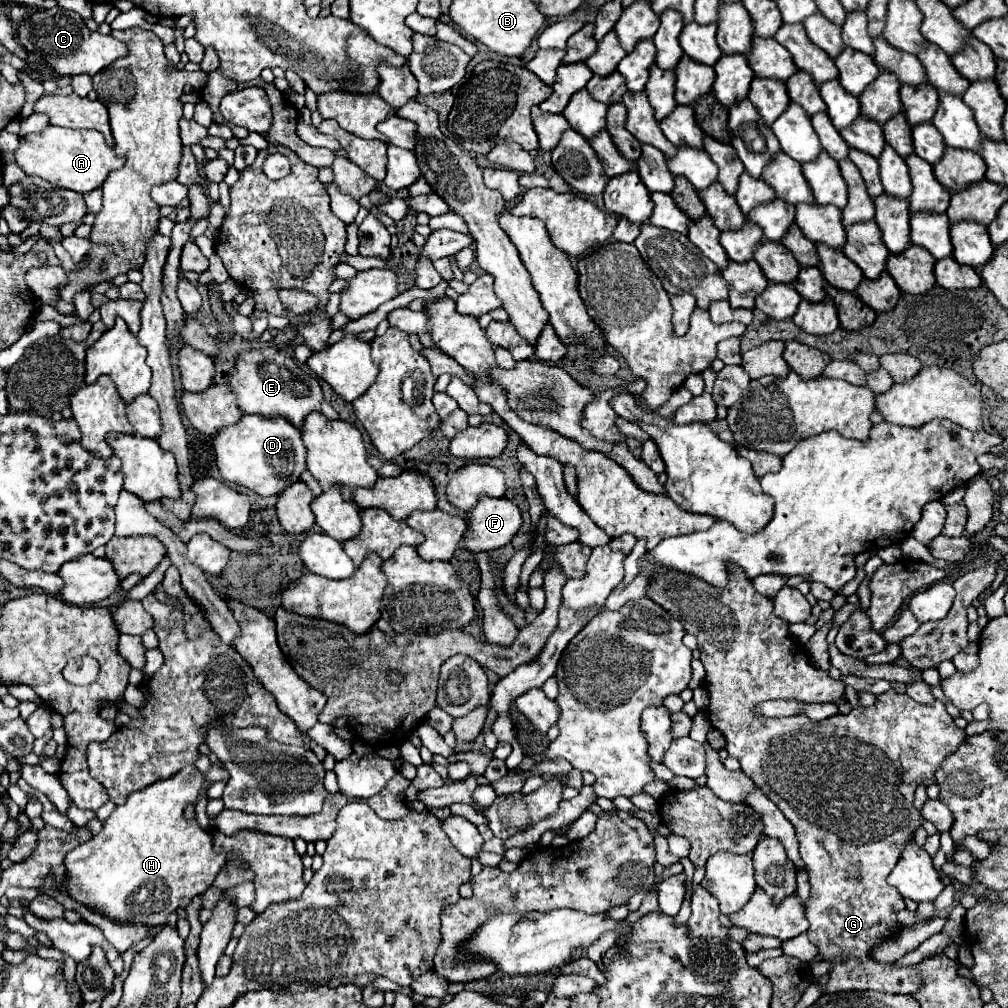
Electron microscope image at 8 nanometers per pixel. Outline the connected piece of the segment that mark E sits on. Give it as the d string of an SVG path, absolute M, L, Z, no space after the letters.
M274 344L242 352L230 374L230 388L238 396L238 406L244 414L260 414L268 418L284 416L294 428L302 428L304 418L310 412L320 412L324 402L320 382L300 368L288 352Z

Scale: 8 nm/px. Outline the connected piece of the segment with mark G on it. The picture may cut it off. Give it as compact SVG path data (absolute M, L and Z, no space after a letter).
M736 566L730 568L730 584L724 588L724 590L718 590L718 588L712 588L710 584L706 584L704 580L698 580L694 576L688 576L688 574L678 574L678 572L668 572L668 570L660 570L656 572L658 576L654 578L654 584L650 586L648 590L648 596L658 602L662 608L666 608L674 618L678 618L686 632L694 632L696 638L698 638L698 650L700 650L700 662L704 664L706 668L706 690L710 692L710 704L708 704L708 718L712 722L714 728L718 728L724 738L728 740L726 748L728 748L728 754L736 760L740 760L742 764L742 772L752 778L756 782L758 788L762 788L762 792L784 812L784 816L788 816L788 820L792 822L792 826L796 828L796 836L798 836L798 842L800 842L800 856L804 860L804 864L808 864L808 876L810 876L810 886L812 886L812 892L810 892L810 900L806 904L806 918L810 922L810 928L808 928L808 938L812 940L812 944L818 946L818 954L824 958L824 960L830 960L834 962L832 970L830 970L830 980L828 984L824 986L824 992L828 994L834 994L834 992L844 992L844 990L876 990L876 992L888 992L888 994L912 994L914 990L920 988L920 978L918 978L918 972L916 968L908 966L908 968L900 968L900 970L894 970L890 968L888 964L882 964L882 962L876 962L870 958L870 950L874 946L878 946L880 942L884 942L888 936L896 934L898 932L898 922L896 922L896 916L894 916L894 910L902 910L904 908L904 898L900 896L900 892L896 888L892 888L886 878L888 874L892 872L892 868L896 866L896 862L900 860L900 854L904 850L904 846L912 840L912 834L922 826L924 818L920 814L920 810L914 808L914 790L918 788L918 784L936 784L936 768L952 754L956 752L956 748L960 746L960 742L966 738L964 730L956 728L954 726L954 718L946 712L946 706L940 704L940 702L934 702L932 706L924 706L924 704L918 704L914 702L910 696L906 694L898 694L894 690L888 690L886 694L878 696L876 704L864 708L864 706L856 706L850 714L846 716L832 716L828 720L822 720L822 722L814 722L810 720L808 716L788 716L788 718L766 718L766 720L754 720L752 716L752 708L754 704L758 702L766 702L766 700L788 700L788 698L794 698L798 702L806 702L806 704L824 704L824 702L834 702L838 698L842 698L844 694L844 684L838 682L838 680L832 680L824 670L818 670L814 668L808 660L808 654L804 654L806 650L802 646L794 646L790 634L788 634L788 622L786 620L780 620L776 614L774 614L774 608L772 608L772 600L766 598L766 596L760 596L754 588L752 588L752 580L748 580L744 576L744 572L740 572Z

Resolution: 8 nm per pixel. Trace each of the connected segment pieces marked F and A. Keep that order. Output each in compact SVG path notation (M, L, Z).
M480 496L476 508L468 512L468 518L472 522L470 532L460 540L460 546L470 552L490 552L506 546L520 530L522 526L522 514L516 504L512 504L508 498L488 498Z
M46 126L40 134L26 134L20 138L16 164L28 176L40 176L54 186L86 194L100 188L112 170L122 168L126 164L126 156L118 156L114 148L106 144L104 136L96 130Z

